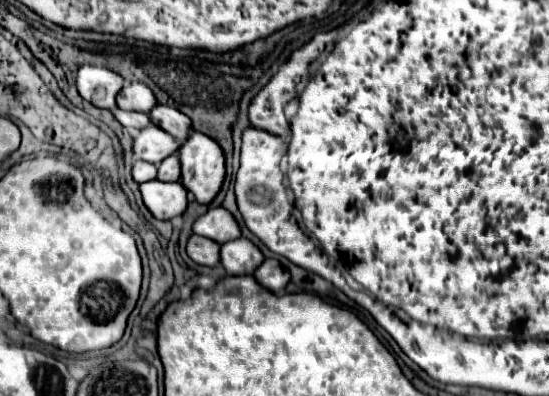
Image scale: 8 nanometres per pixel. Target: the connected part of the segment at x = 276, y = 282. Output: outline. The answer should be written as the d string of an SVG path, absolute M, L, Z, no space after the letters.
M267 258L255 272L257 282L261 282L267 290L271 292L279 292L287 286L287 282L291 280L291 274L279 264L279 260L275 258Z

